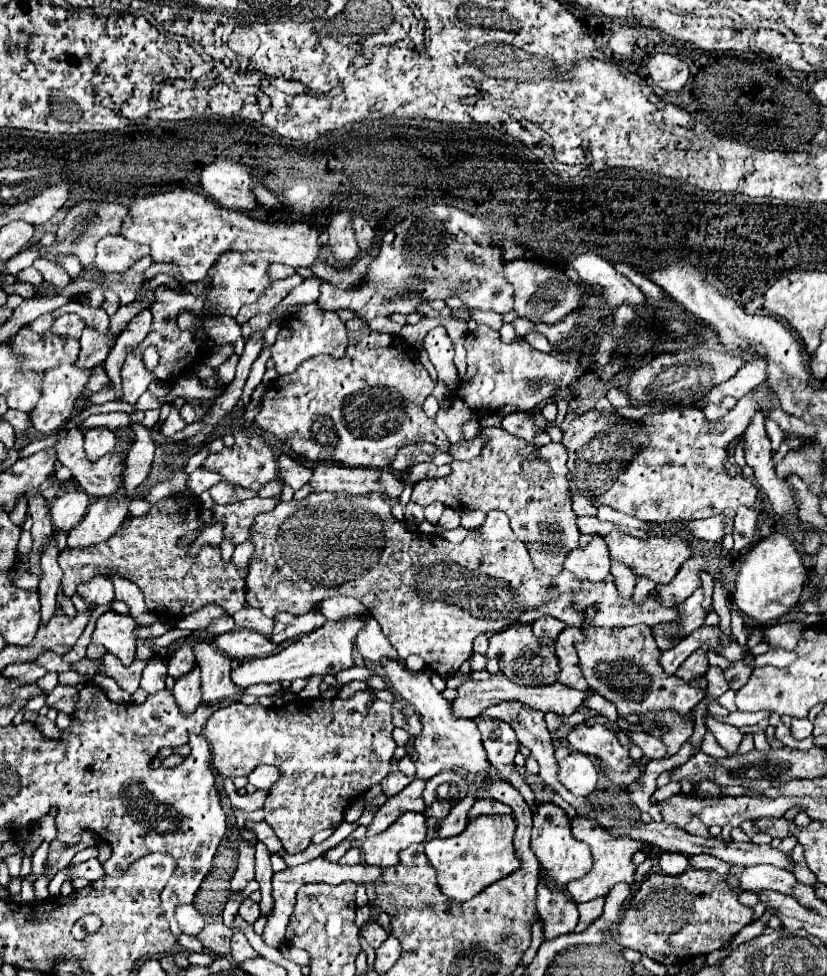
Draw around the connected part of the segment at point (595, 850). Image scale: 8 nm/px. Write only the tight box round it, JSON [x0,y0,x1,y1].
[566,817,646,903]

